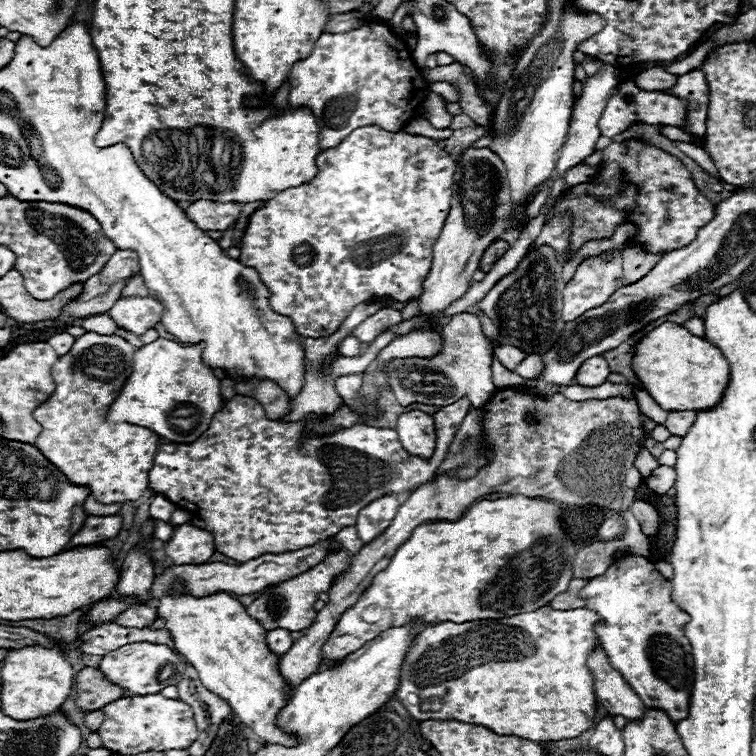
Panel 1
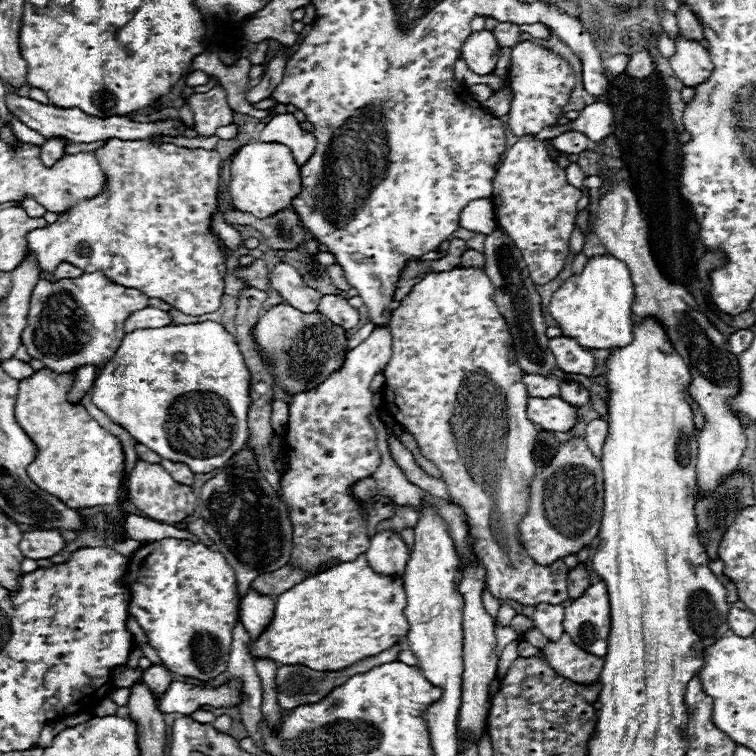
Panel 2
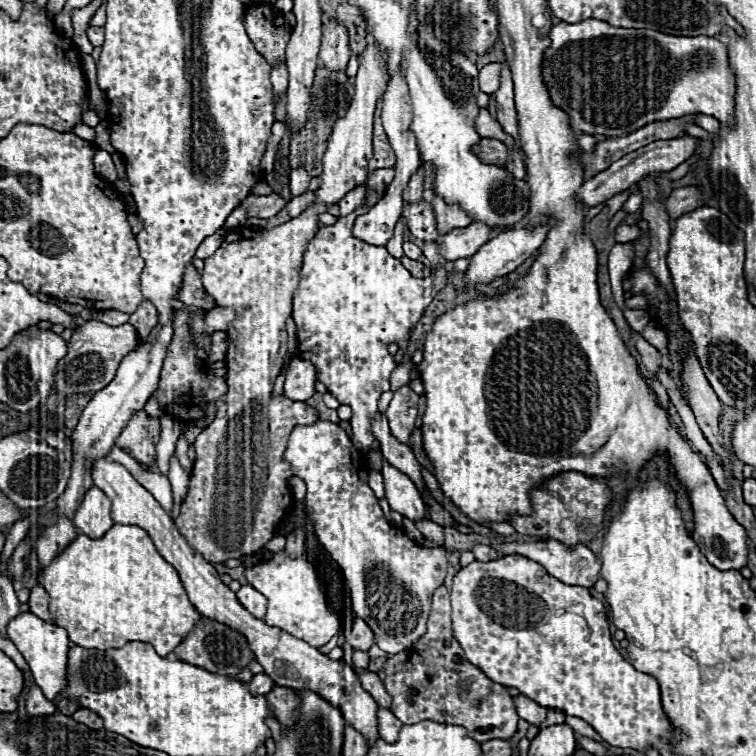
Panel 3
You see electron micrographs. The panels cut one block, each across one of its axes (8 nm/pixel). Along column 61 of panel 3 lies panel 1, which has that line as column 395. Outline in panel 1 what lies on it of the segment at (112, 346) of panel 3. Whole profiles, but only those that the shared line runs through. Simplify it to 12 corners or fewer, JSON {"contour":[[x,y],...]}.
{"contour":[[476,314],[442,328],[432,358],[392,360],[398,404],[480,408],[496,386],[494,350]]}

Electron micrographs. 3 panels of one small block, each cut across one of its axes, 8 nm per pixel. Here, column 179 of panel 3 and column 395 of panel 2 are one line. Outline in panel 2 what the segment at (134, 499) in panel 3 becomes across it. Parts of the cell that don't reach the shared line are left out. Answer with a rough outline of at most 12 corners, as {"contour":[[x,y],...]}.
{"contour":[[394,530],[376,532],[366,552],[380,574],[404,576],[408,546]]}

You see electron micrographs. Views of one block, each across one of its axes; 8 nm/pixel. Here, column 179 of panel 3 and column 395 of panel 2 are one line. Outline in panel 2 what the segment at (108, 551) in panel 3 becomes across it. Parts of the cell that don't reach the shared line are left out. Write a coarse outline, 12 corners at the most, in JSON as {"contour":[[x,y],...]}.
{"contour":[[364,554],[276,598],[250,646],[344,670],[408,636],[400,578]]}

